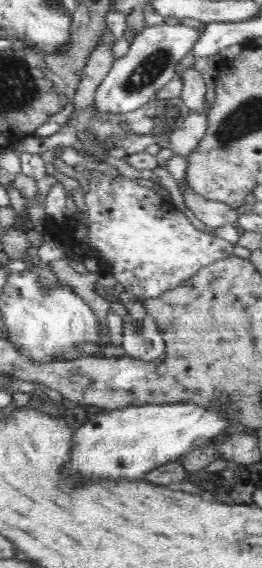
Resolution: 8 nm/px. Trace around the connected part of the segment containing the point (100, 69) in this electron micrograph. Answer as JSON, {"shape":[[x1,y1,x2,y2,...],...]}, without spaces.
{"shape":[[102,42,98,43,83,69,83,77,73,98,74,110,86,110,93,105,98,86,106,78,114,63,112,48,104,46]]}

